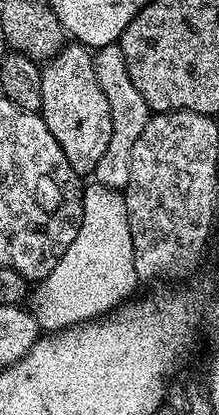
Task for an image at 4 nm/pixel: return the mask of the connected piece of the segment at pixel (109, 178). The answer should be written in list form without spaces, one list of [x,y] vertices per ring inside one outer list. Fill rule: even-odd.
[[[110,43],[98,48],[94,52],[94,57],[97,85],[101,85],[101,93],[105,93],[105,98],[109,100],[113,133],[109,133],[109,146],[105,149],[105,154],[101,156],[101,161],[97,161],[93,179],[102,187],[123,189],[131,179],[133,145],[137,145],[137,137],[141,137],[145,129],[149,118],[149,108],[145,97],[137,93],[133,80],[129,78],[129,69],[125,69],[125,53],[121,53],[118,43]]]

